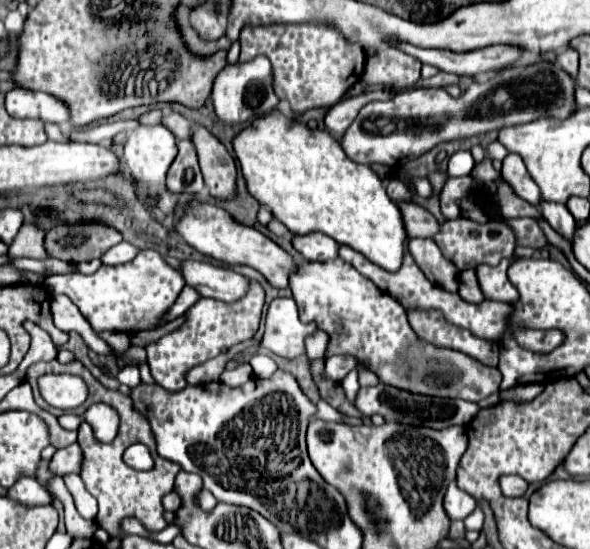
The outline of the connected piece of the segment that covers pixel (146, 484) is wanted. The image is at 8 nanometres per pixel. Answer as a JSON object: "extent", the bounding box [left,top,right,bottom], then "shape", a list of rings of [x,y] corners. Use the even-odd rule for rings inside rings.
{"extent":[27,359,179,531],"shape":[[[56,359],[46,362],[37,363],[31,365],[27,369],[27,381],[37,387],[37,379],[45,373],[77,373],[85,379],[89,390],[89,399],[85,401],[83,407],[79,409],[73,409],[75,415],[83,415],[85,409],[91,405],[91,403],[109,403],[113,405],[117,411],[119,411],[119,417],[121,417],[121,425],[119,425],[119,433],[117,437],[111,441],[111,443],[101,443],[95,439],[93,435],[93,429],[89,427],[87,421],[81,423],[81,429],[79,429],[79,445],[83,449],[83,467],[81,467],[81,477],[83,477],[83,483],[87,485],[87,491],[99,501],[99,513],[97,513],[97,523],[99,527],[105,527],[105,525],[121,525],[121,521],[125,517],[137,517],[141,521],[141,525],[147,529],[147,531],[163,531],[167,527],[167,521],[163,519],[163,497],[167,493],[173,491],[173,485],[175,485],[175,475],[179,473],[179,465],[177,463],[171,463],[163,457],[159,457],[157,453],[157,445],[155,445],[155,437],[153,437],[153,431],[151,431],[151,425],[147,421],[147,417],[137,411],[133,407],[133,401],[131,397],[119,393],[119,391],[111,391],[111,389],[105,389],[87,369],[81,361],[73,361],[73,363],[59,363]],[[133,443],[145,443],[149,449],[151,449],[151,455],[155,459],[155,467],[151,471],[135,471],[135,469],[129,469],[125,463],[123,463],[123,451],[133,445]]]}

